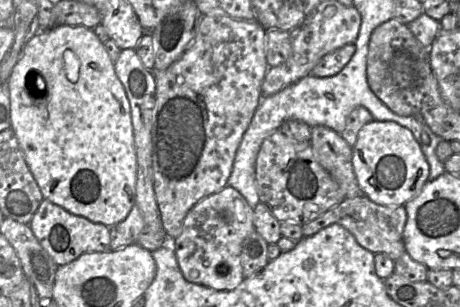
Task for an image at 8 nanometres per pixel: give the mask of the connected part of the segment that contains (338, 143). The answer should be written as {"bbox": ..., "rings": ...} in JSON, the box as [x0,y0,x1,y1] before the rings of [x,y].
{"bbox":[311,125,364,199],"rings":[[[317,125],[311,127],[311,147],[315,159],[337,182],[346,199],[364,195],[352,166],[352,147],[341,133]]]}

